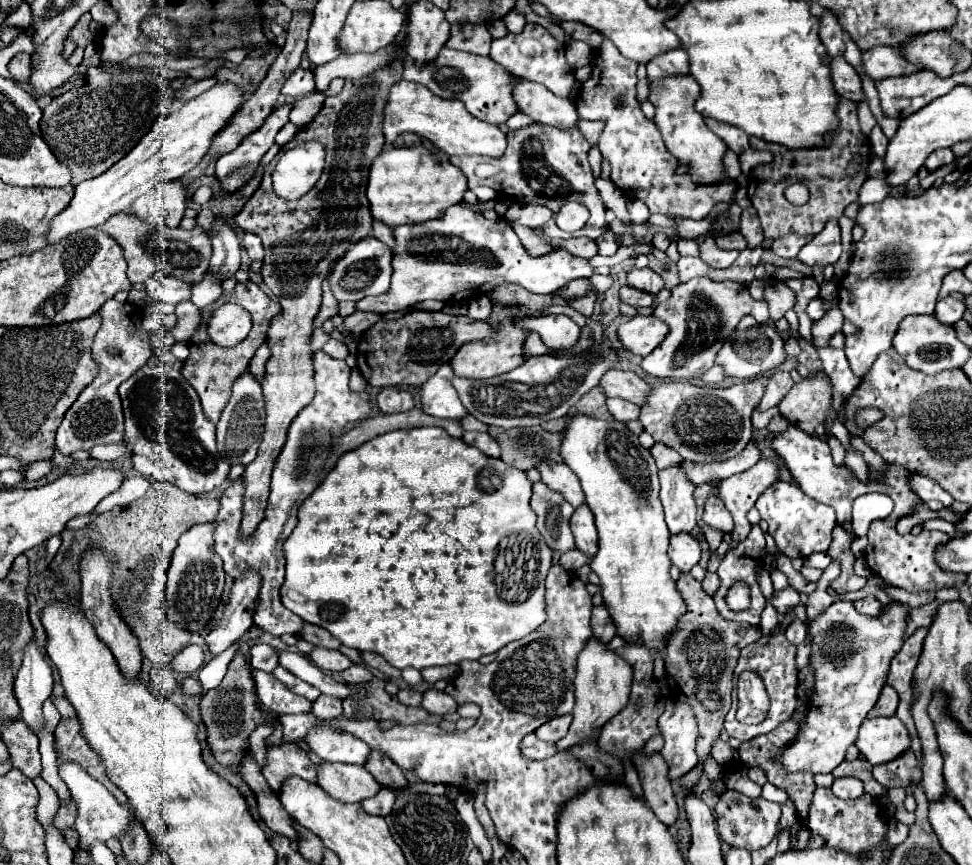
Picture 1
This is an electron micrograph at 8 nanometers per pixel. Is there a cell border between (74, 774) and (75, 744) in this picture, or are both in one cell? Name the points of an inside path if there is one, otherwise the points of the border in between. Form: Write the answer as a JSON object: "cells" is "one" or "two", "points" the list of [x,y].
{"cells":"two","points":[[58,759],[60,761],[73,761],[80,764],[97,782],[103,784],[120,803],[127,804]]}

